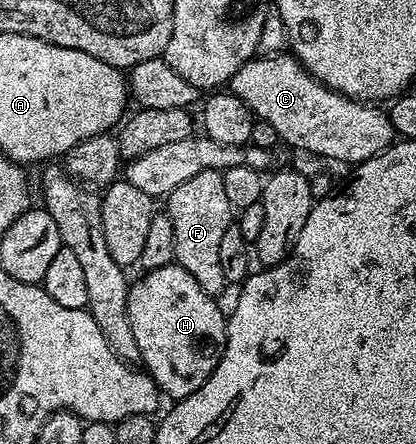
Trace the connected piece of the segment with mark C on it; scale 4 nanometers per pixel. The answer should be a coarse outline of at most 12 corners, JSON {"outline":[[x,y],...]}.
{"outline":[[291,52],[230,92],[286,146],[355,167],[397,140],[387,112],[336,93]]}

